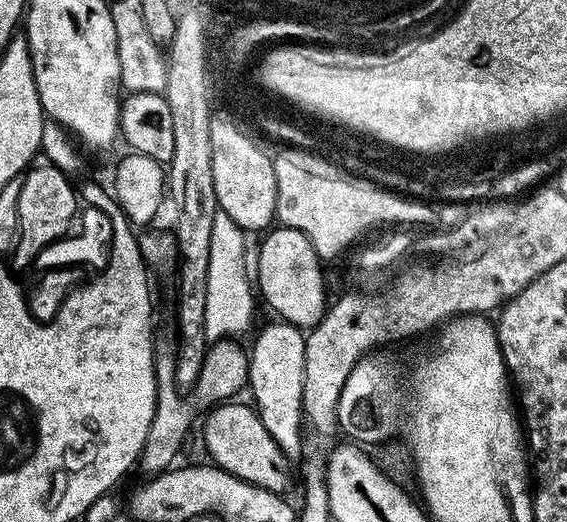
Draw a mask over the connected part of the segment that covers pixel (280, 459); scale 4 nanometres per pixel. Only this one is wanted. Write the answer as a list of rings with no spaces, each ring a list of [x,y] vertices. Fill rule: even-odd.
[[[224,401],[211,408],[205,416],[204,429],[202,431],[202,439],[207,453],[210,455],[209,460],[218,467],[226,470],[244,482],[254,484],[257,487],[264,488],[270,492],[285,494],[290,483],[288,470],[290,464],[288,459],[281,451],[281,447],[274,441],[269,430],[262,425],[260,415],[257,414],[255,408],[246,403],[236,403],[240,401]]]

